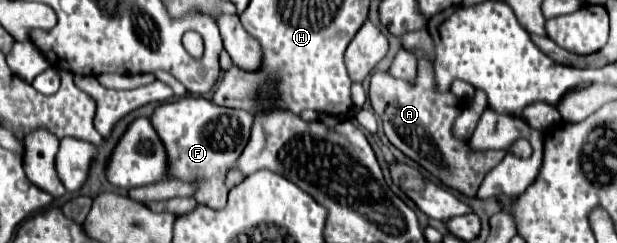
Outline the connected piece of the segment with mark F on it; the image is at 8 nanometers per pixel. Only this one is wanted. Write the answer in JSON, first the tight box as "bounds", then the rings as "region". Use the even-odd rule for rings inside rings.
{"bounds":[150,96,254,208],"region":[[[184,96],[176,102],[158,104],[150,122],[168,148],[168,162],[172,164],[170,176],[180,180],[200,180],[200,188],[196,192],[198,204],[222,208],[229,192],[224,186],[224,178],[248,144],[254,122],[252,114],[216,106],[202,96]]]}

